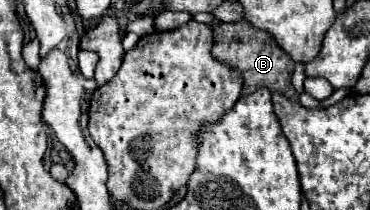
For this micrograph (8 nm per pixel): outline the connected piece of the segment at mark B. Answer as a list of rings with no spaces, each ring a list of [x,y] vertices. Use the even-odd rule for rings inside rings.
[[[240,19],[234,23],[218,23],[212,25],[214,31],[214,47],[212,47],[212,55],[218,61],[226,61],[232,67],[240,69],[242,77],[244,77],[244,89],[242,95],[252,93],[260,87],[270,89],[272,93],[284,93],[286,97],[292,97],[296,91],[290,83],[292,71],[294,71],[294,61],[290,61],[290,57],[286,57],[286,53],[282,53],[282,49],[278,49],[278,45],[274,45],[274,39],[262,31],[262,29],[254,29],[248,21]]]

